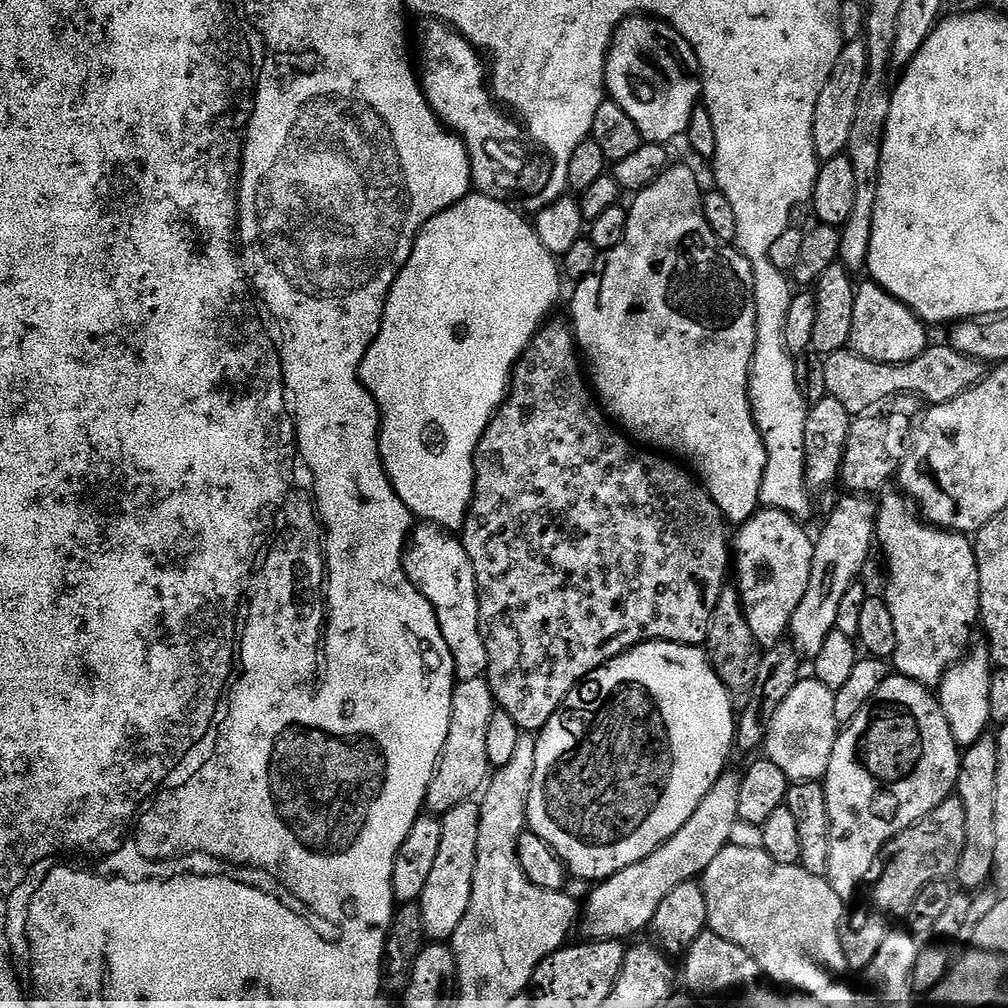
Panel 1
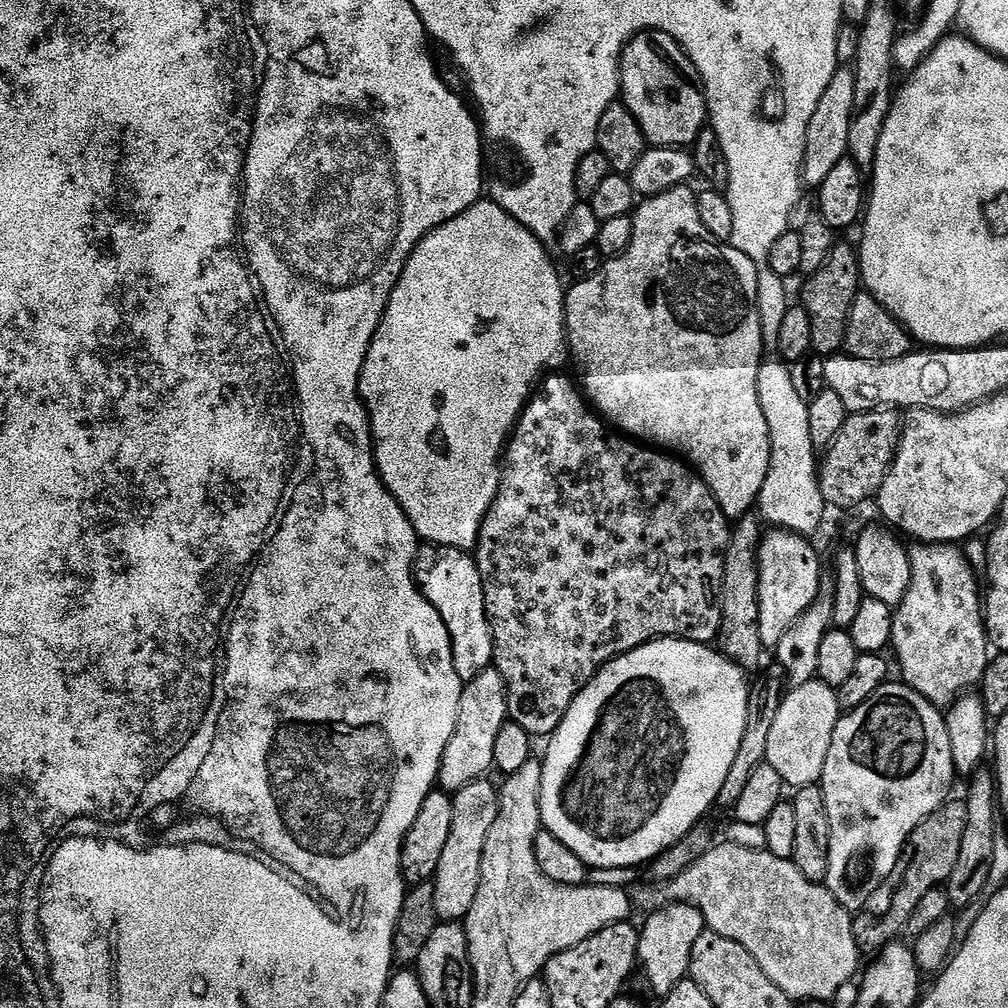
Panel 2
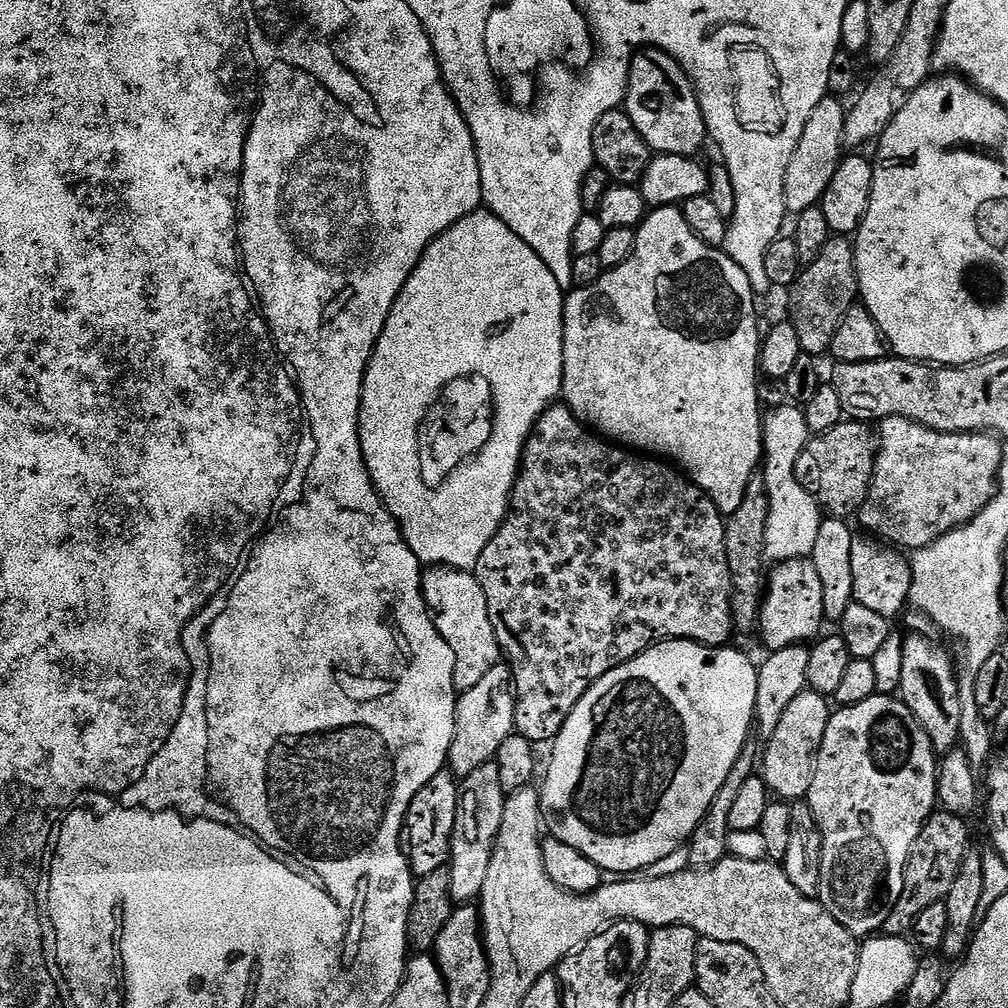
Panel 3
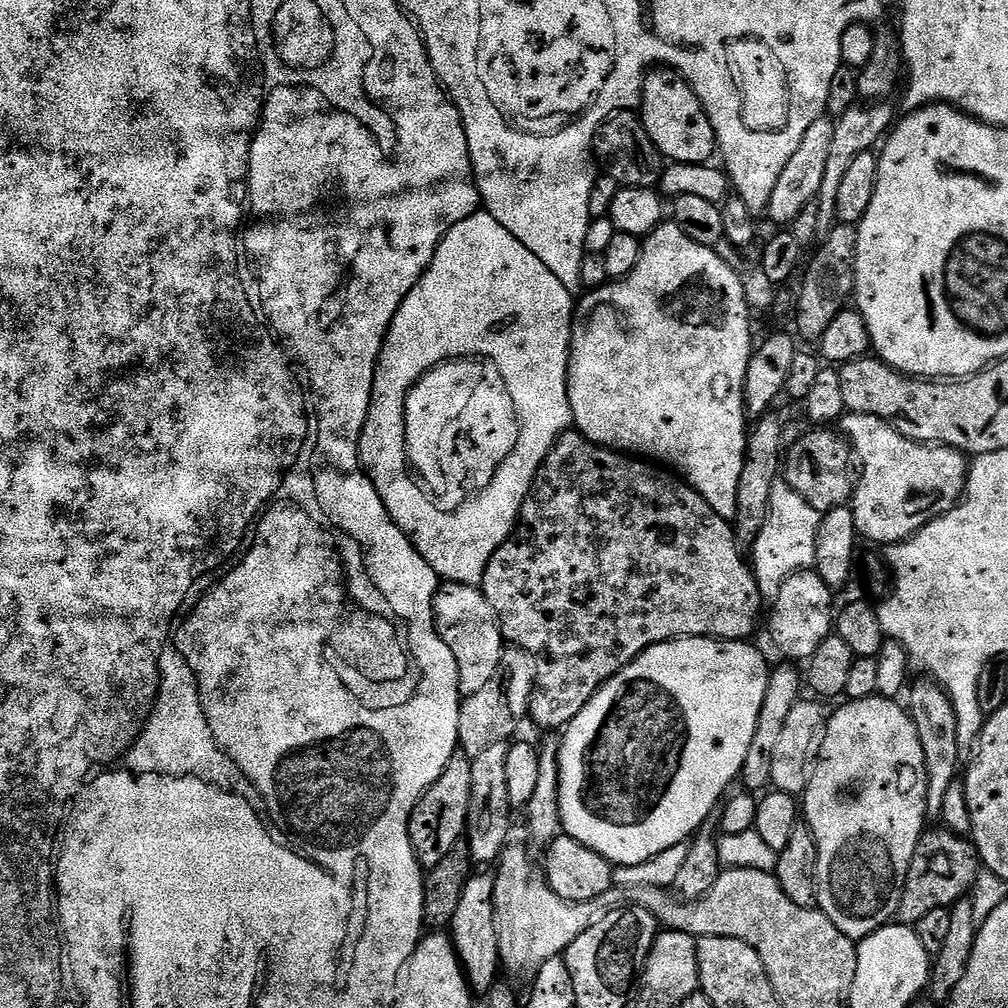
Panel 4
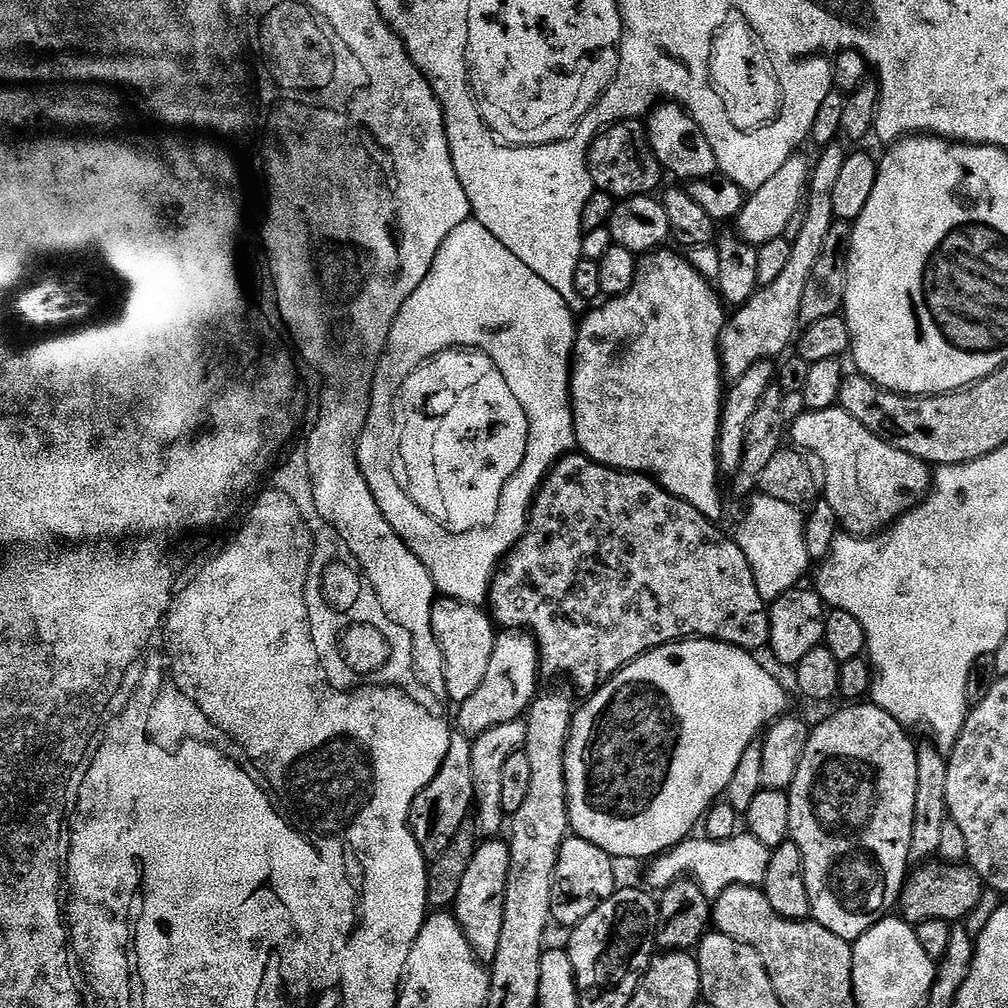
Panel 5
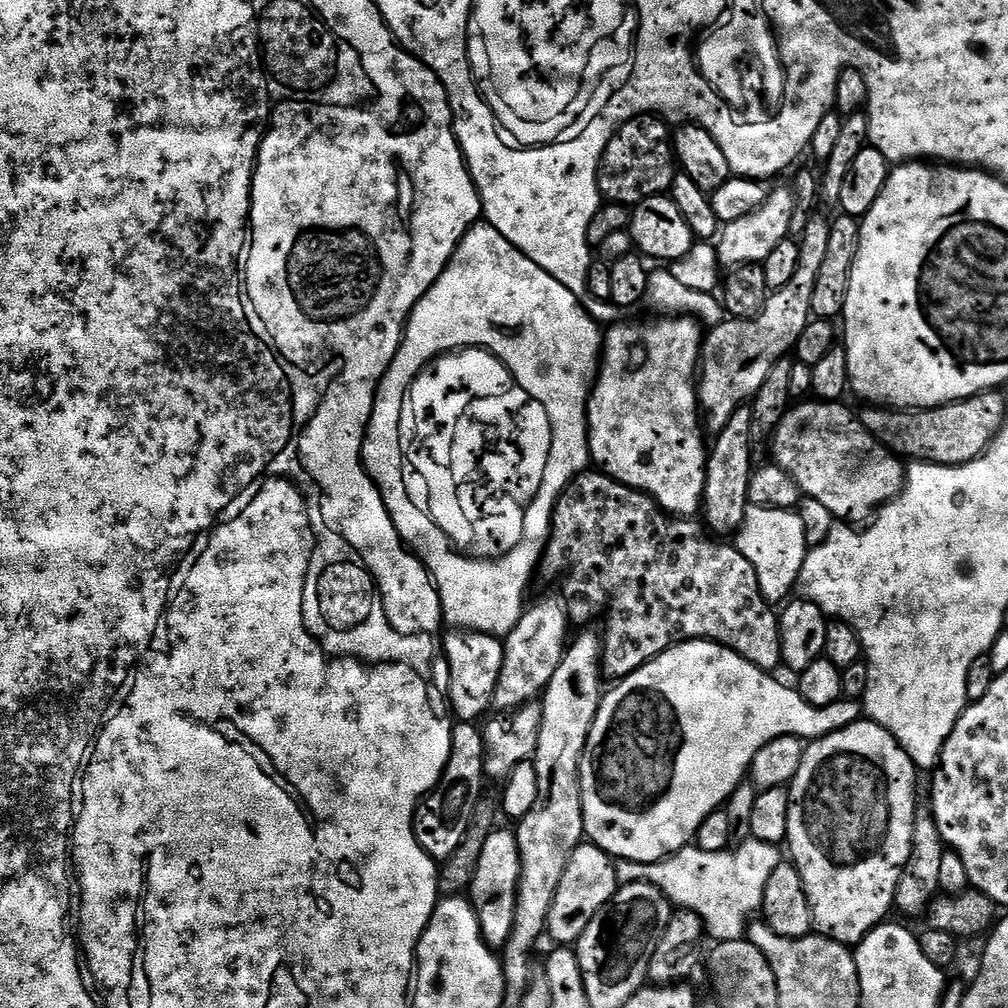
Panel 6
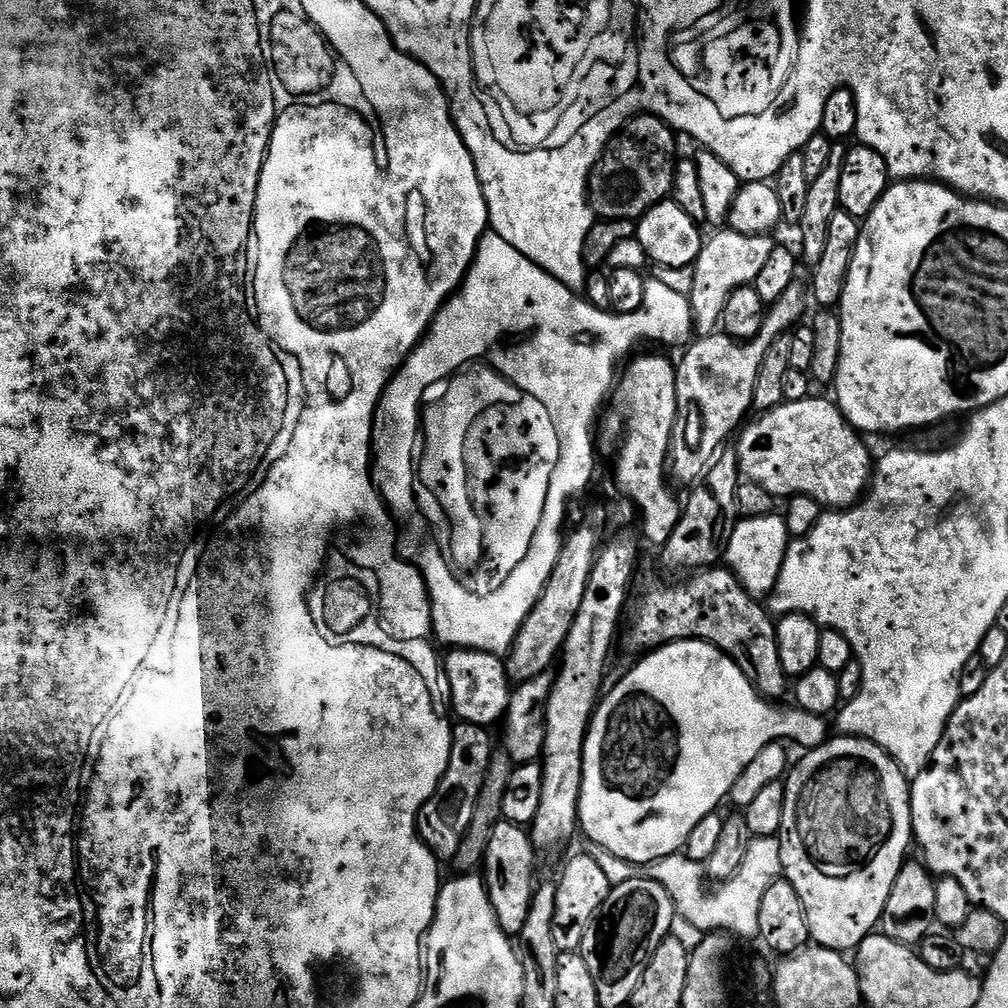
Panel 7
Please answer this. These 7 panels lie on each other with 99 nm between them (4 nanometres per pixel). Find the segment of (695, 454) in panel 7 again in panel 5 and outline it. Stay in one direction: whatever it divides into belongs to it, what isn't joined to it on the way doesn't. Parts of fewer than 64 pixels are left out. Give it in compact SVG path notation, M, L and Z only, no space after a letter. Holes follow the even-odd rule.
M840 142L823 145L821 152L824 153L814 160L806 207L802 212L804 222L792 240L790 263L786 270L782 270L782 275L774 278L774 282L763 285L752 300L735 313L737 316L727 321L726 331L722 337L722 363L729 377L739 378L763 360L772 360L780 355L783 357L788 343L792 339L792 343L797 339L796 324L801 323L802 294L806 294L806 286L822 254L822 246L826 246L830 226L837 223L834 214L834 186L837 185L838 178L842 175L842 166L850 154L849 149L844 149L843 146L845 147Z

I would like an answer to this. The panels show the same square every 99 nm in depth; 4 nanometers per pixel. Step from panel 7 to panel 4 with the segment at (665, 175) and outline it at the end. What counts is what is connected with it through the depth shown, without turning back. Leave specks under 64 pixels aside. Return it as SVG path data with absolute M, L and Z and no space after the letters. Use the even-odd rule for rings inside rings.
M635 111L618 112L604 120L592 140L592 154L599 171L614 178L621 188L656 188L666 167L664 157L654 146L650 134L646 134L644 123Z

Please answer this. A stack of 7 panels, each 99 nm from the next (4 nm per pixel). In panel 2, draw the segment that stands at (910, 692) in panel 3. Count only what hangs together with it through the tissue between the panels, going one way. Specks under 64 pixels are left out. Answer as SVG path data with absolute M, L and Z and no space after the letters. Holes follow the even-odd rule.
M917 543L909 551L912 567L909 589L892 617L892 643L896 660L900 663L903 683L913 688L922 698L941 710L947 710L969 691L979 685L990 659L988 629L984 626L982 590L976 586L973 565L959 547L950 544Z

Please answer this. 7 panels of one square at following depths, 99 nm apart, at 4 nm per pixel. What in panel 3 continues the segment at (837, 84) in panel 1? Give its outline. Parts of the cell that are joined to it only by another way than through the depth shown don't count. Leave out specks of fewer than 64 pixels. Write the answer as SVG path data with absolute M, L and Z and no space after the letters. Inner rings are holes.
M825 98L814 106L814 114L806 118L806 126L802 130L802 138L798 138L798 146L792 151L790 166L786 170L786 206L789 213L799 214L808 208L819 205L826 194L826 186L830 186L830 178L834 178L834 170L838 170L840 161L845 155L844 127L846 126L846 108L839 99Z

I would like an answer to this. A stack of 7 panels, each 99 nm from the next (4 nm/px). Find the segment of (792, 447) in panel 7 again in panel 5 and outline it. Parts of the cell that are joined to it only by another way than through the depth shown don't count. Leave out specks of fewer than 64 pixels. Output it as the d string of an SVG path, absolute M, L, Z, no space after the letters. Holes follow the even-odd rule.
M842 407L801 413L793 424L791 421L791 443L793 440L797 449L811 454L818 461L822 469L823 499L832 507L841 529L849 532L849 537L875 537L891 529L927 500L934 487L934 472L923 460L878 438L866 430L858 418L850 418Z

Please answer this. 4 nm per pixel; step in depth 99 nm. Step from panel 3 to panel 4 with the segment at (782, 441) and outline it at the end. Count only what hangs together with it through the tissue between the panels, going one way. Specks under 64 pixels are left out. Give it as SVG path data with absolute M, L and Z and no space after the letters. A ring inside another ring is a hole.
M777 480L774 484L770 494L770 506L766 524L752 545L752 569L758 582L760 599L768 604L776 600L785 581L798 572L815 567L818 526L822 515L784 480Z

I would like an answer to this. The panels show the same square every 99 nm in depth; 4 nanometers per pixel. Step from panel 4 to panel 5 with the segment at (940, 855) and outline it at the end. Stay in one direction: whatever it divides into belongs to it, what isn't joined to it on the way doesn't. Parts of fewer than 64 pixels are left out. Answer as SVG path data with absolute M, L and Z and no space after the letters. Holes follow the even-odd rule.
M929 862L915 871L905 883L898 901L898 912L913 926L935 920L964 922L964 919L979 906L984 892L986 893L985 882L971 866Z

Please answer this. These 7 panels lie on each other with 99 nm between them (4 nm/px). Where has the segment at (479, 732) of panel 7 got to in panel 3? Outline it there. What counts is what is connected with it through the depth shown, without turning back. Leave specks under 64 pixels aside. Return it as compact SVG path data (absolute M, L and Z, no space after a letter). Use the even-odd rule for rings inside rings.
M448 770L434 774L434 778L430 778L430 782L426 782L418 794L414 794L404 819L403 831L408 866L412 869L413 877L425 876L449 863L448 855L454 834L454 820L458 818L460 794L457 777Z

